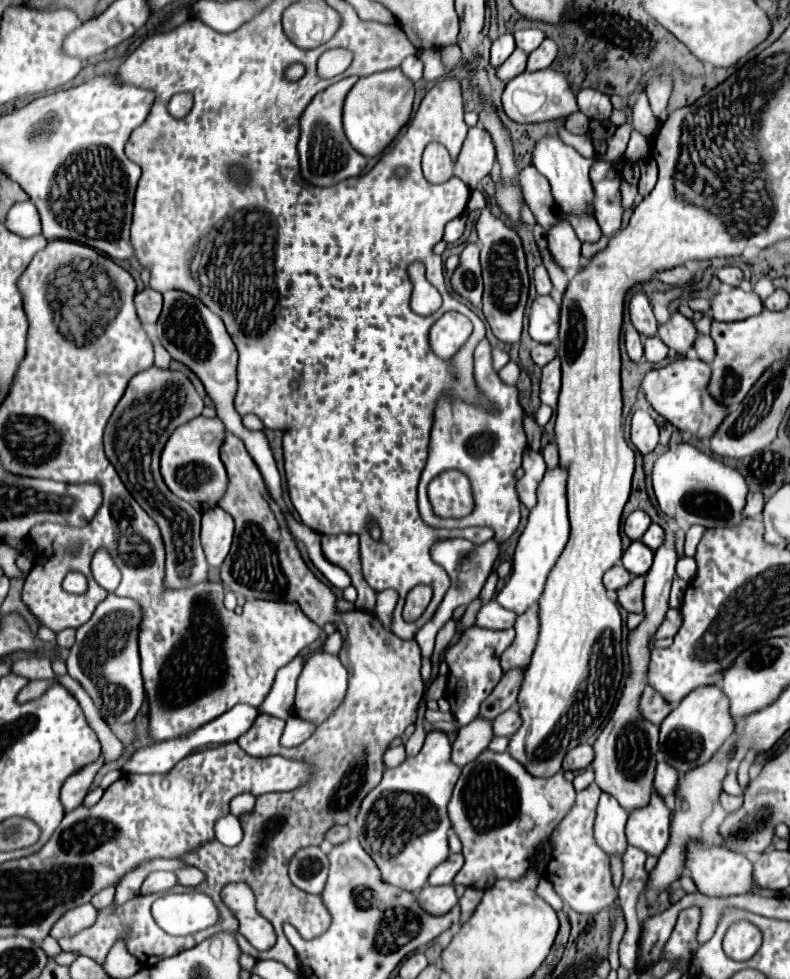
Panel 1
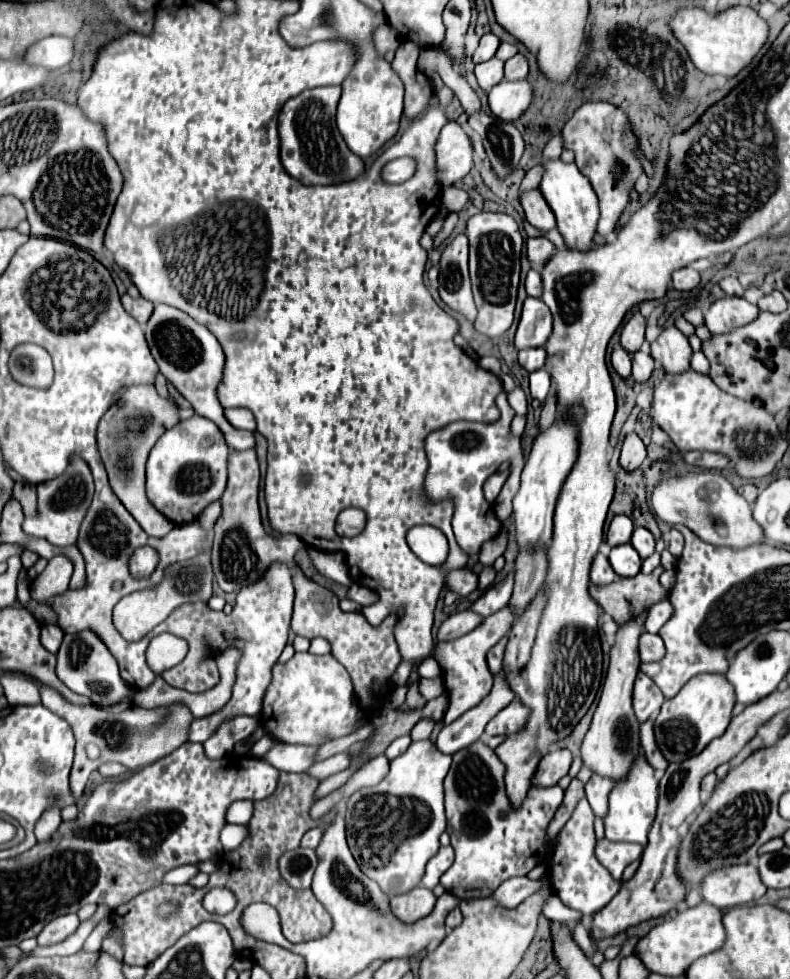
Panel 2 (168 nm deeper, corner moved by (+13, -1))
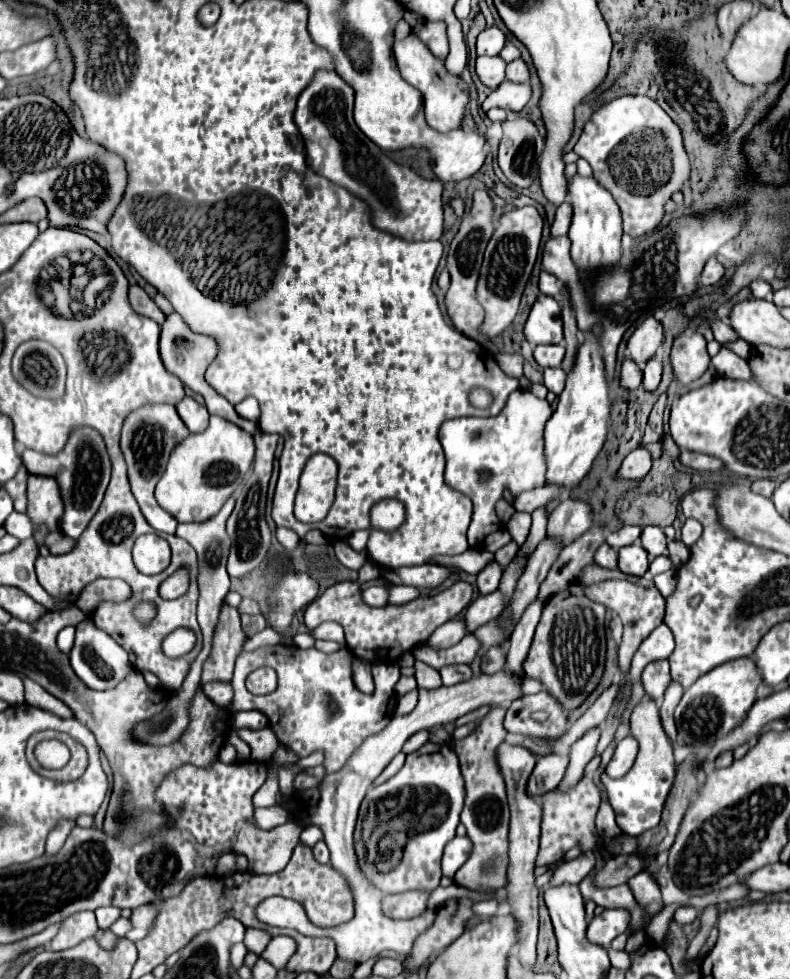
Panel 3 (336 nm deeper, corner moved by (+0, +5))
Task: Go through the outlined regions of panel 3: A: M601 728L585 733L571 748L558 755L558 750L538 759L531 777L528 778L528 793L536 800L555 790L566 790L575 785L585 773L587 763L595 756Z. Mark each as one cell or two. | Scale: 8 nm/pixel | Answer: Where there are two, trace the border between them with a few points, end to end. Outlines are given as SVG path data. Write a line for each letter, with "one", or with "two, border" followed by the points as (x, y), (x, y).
A: two, border (567, 751), (568, 764), (563, 778), (556, 787), (557, 789)

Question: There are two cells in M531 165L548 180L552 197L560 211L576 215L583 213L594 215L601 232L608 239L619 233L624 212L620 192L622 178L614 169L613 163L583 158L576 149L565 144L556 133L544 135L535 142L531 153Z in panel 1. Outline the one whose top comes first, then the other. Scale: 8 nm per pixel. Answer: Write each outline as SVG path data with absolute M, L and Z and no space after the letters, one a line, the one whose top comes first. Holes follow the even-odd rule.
M557 133L540 137L540 140L535 142L531 153L531 165L536 167L536 170L548 180L552 197L554 197L560 211L576 215L582 215L583 213L593 215L593 207L591 206L593 189L589 178L593 161L594 159L580 156L576 149L569 144L565 144Z
M594 159L589 171L592 183L593 215L600 225L601 232L608 239L617 235L622 224L620 183L621 175L613 167L613 163Z

